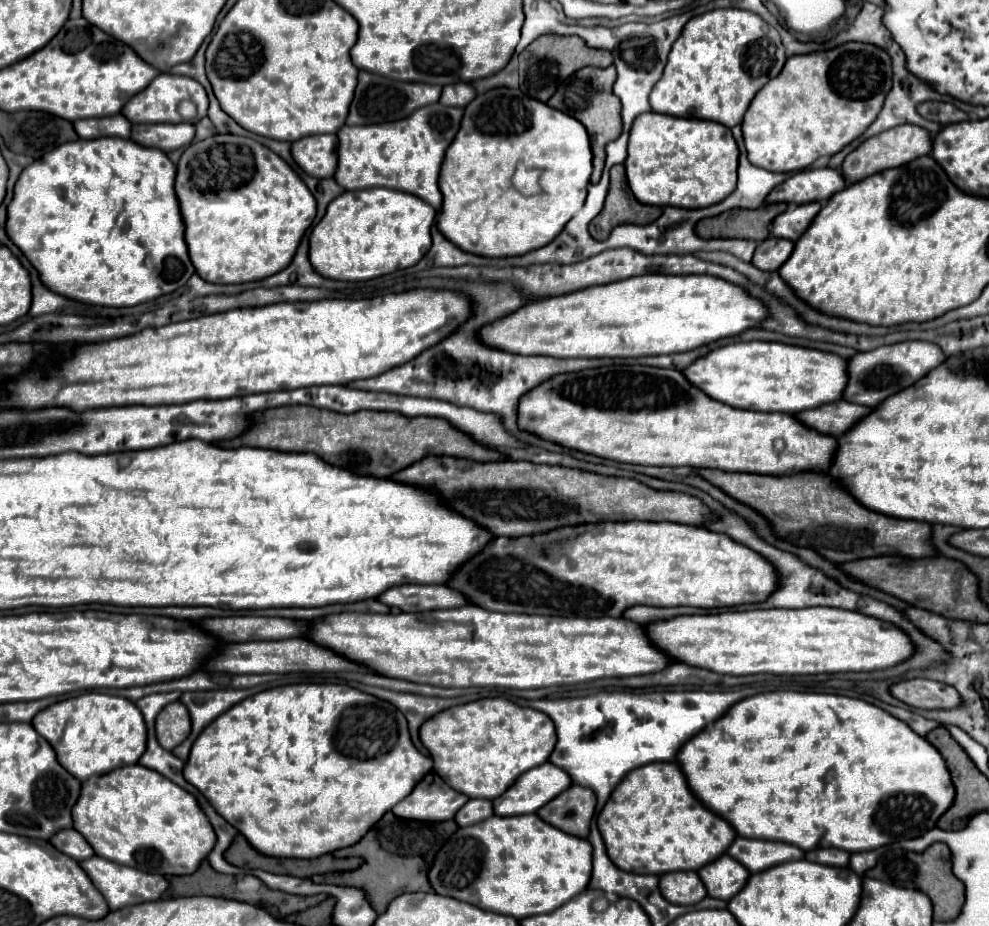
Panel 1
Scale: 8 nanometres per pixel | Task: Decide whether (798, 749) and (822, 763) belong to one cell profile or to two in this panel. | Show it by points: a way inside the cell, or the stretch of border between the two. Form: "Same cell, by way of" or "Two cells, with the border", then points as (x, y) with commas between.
Same cell, by way of (810, 753)

